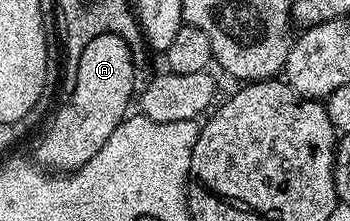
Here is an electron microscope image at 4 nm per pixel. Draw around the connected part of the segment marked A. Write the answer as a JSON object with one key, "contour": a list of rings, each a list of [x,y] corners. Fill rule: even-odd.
{"contour":[[[104,33],[100,37],[92,37],[92,41],[84,45],[84,53],[80,53],[80,61],[73,72],[74,92],[70,100],[55,113],[46,136],[34,151],[39,159],[37,162],[43,168],[54,173],[79,171],[85,163],[92,161],[92,157],[96,157],[96,153],[100,153],[100,149],[104,149],[104,141],[112,137],[131,110],[130,98],[136,95],[134,70],[134,58],[120,37]]]}

